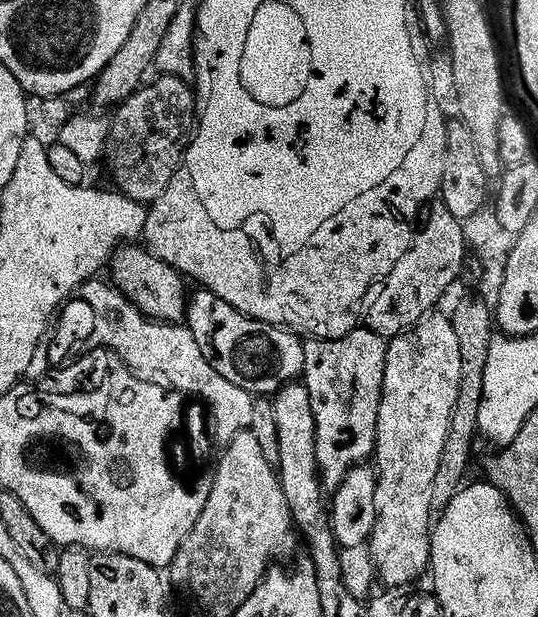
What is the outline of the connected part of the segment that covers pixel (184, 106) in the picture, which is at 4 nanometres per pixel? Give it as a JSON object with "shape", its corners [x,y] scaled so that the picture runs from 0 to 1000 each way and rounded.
{"shape":[[[296,120],[292,126],[288,135],[273,133],[258,141],[236,167],[217,175],[204,203],[204,230],[197,233],[193,253],[193,264],[204,269],[204,284],[212,288],[210,301],[245,326],[266,332],[284,332],[305,318],[305,310],[312,306],[344,258],[372,193],[362,143],[346,128],[305,120]]]}

